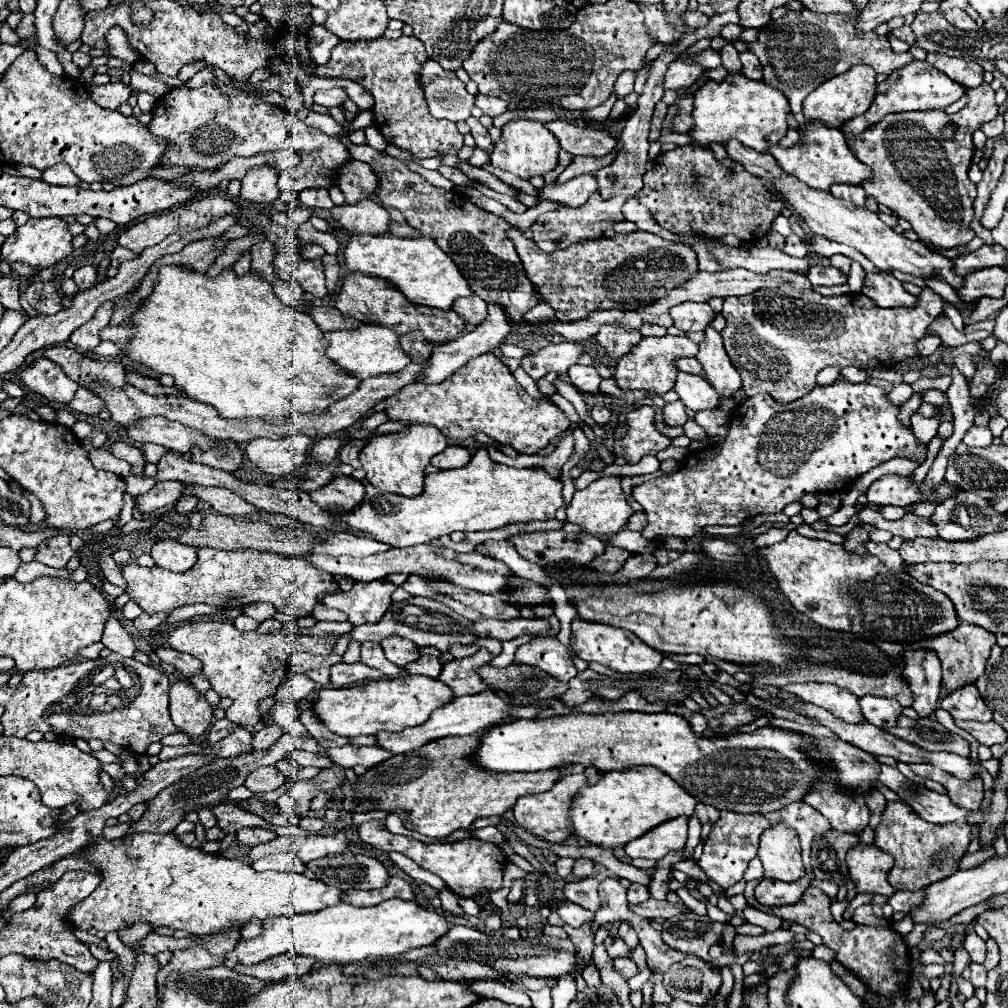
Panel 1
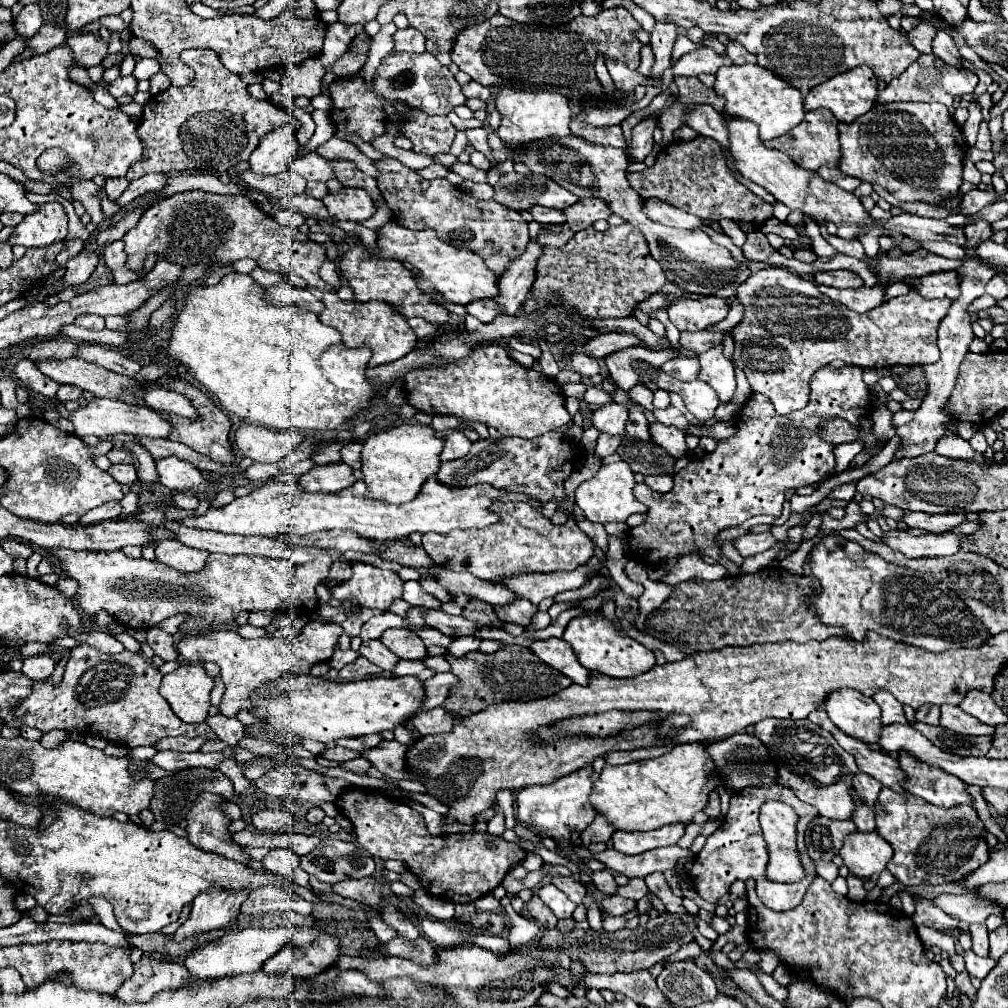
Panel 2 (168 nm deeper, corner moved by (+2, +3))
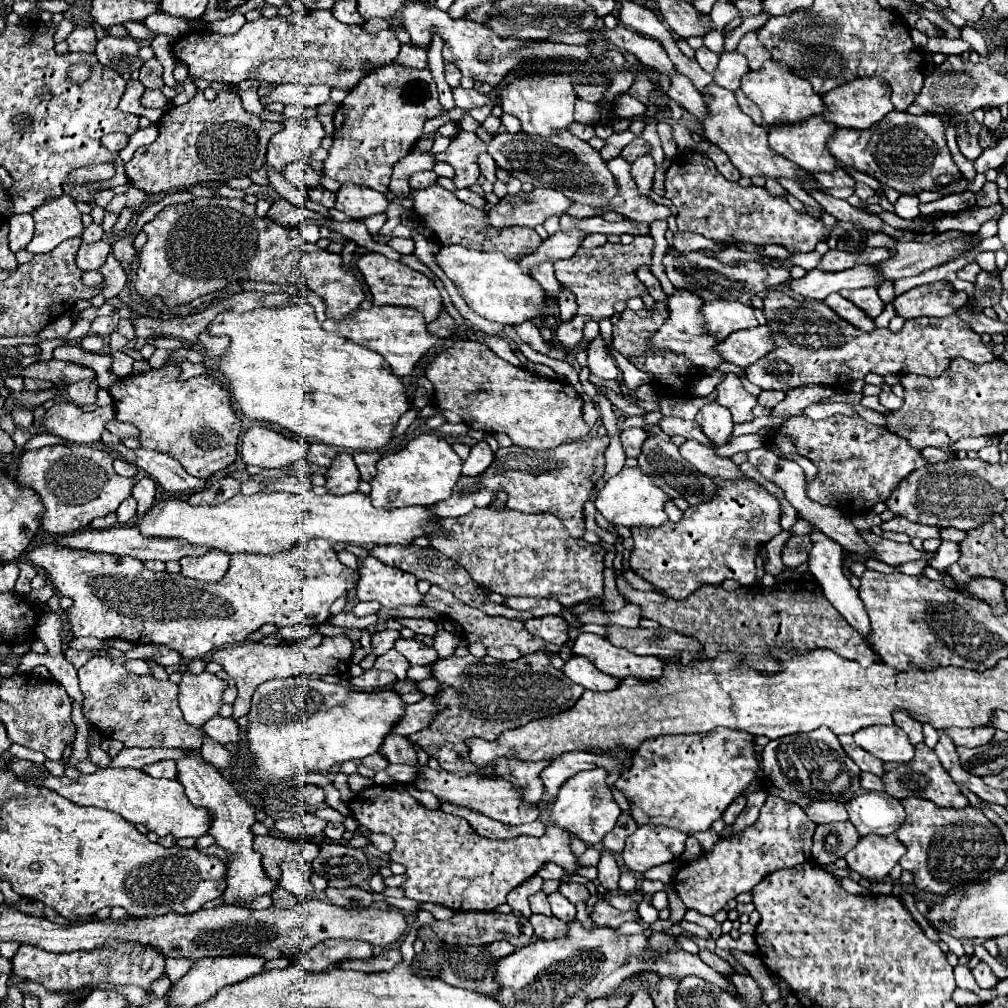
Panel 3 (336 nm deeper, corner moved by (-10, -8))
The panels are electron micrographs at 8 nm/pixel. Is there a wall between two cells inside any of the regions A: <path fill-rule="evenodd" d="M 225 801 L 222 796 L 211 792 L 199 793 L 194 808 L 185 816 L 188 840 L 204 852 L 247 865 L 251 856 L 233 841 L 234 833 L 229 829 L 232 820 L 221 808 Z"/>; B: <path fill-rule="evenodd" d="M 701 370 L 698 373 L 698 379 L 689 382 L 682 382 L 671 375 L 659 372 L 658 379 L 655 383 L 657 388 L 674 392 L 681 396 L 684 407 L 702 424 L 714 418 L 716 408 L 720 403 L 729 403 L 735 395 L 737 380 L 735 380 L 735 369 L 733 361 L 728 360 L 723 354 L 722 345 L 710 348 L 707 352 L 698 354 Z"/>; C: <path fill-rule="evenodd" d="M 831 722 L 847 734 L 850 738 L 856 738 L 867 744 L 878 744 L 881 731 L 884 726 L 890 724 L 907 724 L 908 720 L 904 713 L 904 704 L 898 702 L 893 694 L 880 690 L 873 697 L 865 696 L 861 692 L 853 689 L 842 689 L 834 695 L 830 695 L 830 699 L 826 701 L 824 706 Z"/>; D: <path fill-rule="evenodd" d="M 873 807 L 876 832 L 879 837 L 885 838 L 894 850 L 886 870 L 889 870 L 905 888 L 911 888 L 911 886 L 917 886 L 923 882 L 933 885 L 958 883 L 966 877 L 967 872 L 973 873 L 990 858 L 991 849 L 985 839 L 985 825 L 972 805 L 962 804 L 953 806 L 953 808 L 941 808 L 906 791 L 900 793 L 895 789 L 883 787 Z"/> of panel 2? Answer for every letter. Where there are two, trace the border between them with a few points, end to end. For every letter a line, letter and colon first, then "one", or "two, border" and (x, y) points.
A: one
B: two, border (698, 379), (701, 379), (714, 391), (720, 402)
C: two, border (872, 697), (881, 710), (880, 721), (884, 725)
D: one

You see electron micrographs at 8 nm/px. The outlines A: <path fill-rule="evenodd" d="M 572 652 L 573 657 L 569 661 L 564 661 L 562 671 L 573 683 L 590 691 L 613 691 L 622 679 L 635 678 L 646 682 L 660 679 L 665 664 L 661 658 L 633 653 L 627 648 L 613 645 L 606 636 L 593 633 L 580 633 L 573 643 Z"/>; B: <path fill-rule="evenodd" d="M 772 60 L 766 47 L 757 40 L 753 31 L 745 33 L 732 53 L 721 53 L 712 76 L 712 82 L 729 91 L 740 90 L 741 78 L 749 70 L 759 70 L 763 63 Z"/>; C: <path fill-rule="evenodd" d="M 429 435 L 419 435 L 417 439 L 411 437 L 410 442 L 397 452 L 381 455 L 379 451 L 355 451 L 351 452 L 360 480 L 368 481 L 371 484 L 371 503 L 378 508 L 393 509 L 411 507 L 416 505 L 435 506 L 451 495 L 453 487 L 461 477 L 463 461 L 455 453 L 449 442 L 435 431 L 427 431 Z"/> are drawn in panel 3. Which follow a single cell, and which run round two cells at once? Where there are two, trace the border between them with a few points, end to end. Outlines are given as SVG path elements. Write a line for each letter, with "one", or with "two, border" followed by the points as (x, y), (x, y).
A: two, border (573, 654), (585, 657), (598, 670), (619, 679)
B: two, border (735, 52), (739, 52), (745, 58), (749, 69)
C: two, border (383, 455), (376, 461), (375, 473), (370, 481)

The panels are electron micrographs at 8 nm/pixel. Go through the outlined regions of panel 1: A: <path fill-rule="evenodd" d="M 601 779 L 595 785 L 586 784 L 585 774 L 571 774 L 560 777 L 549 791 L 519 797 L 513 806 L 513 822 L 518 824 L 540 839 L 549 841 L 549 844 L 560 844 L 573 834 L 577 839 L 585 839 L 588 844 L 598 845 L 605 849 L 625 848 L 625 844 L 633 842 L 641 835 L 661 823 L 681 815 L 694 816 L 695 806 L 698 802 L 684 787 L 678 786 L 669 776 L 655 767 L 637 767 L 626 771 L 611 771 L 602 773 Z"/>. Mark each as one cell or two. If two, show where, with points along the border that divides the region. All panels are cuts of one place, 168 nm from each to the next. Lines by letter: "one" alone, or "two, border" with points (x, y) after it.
A: two, border (585, 784), (572, 796), (571, 803), (567, 809), (573, 833)

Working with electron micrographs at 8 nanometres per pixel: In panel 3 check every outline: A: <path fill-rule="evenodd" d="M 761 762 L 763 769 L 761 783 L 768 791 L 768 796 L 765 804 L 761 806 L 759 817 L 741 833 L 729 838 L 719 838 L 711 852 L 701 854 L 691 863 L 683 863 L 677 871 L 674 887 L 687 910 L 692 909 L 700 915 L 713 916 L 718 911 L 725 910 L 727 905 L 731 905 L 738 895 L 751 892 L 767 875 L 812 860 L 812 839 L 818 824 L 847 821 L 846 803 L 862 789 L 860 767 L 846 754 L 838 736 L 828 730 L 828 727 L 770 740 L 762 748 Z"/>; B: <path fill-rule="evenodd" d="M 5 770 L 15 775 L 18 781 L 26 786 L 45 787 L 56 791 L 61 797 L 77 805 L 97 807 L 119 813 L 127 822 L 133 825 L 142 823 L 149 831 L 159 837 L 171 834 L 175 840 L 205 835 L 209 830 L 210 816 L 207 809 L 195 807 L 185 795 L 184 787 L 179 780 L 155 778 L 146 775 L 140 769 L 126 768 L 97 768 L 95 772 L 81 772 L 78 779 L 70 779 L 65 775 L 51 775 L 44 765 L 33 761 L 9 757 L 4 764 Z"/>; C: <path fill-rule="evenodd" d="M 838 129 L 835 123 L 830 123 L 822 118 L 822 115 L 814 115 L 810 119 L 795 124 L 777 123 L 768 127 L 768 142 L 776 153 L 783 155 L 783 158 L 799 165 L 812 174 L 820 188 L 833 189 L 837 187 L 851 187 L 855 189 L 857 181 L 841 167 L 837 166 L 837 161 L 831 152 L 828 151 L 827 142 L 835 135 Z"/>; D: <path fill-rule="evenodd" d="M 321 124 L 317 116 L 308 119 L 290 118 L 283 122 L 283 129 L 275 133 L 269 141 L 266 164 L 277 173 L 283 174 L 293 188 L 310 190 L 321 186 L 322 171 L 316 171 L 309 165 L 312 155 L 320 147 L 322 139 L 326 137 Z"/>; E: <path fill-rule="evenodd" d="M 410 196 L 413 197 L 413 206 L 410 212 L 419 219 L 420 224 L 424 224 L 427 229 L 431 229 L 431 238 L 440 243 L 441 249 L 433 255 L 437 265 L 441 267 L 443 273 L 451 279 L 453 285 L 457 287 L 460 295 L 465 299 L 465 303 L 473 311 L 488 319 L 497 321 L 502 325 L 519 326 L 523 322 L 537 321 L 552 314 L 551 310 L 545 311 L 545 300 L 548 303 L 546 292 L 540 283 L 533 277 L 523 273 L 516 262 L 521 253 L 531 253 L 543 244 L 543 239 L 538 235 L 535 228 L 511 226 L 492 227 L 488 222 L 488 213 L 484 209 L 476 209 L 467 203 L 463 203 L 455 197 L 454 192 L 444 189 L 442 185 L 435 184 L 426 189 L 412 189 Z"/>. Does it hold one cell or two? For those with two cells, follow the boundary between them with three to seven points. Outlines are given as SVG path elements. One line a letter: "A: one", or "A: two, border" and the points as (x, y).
A: two, border (768, 794), (774, 794), (780, 798), (795, 802), (806, 816), (817, 824)
B: one
C: two, border (837, 166), (834, 170), (811, 173)
D: two, border (309, 160), (295, 160), (289, 163), (282, 170), (282, 173)
E: two, border (441, 246), (443, 244), (457, 243), (466, 248), (480, 251), (499, 251), (515, 262)

